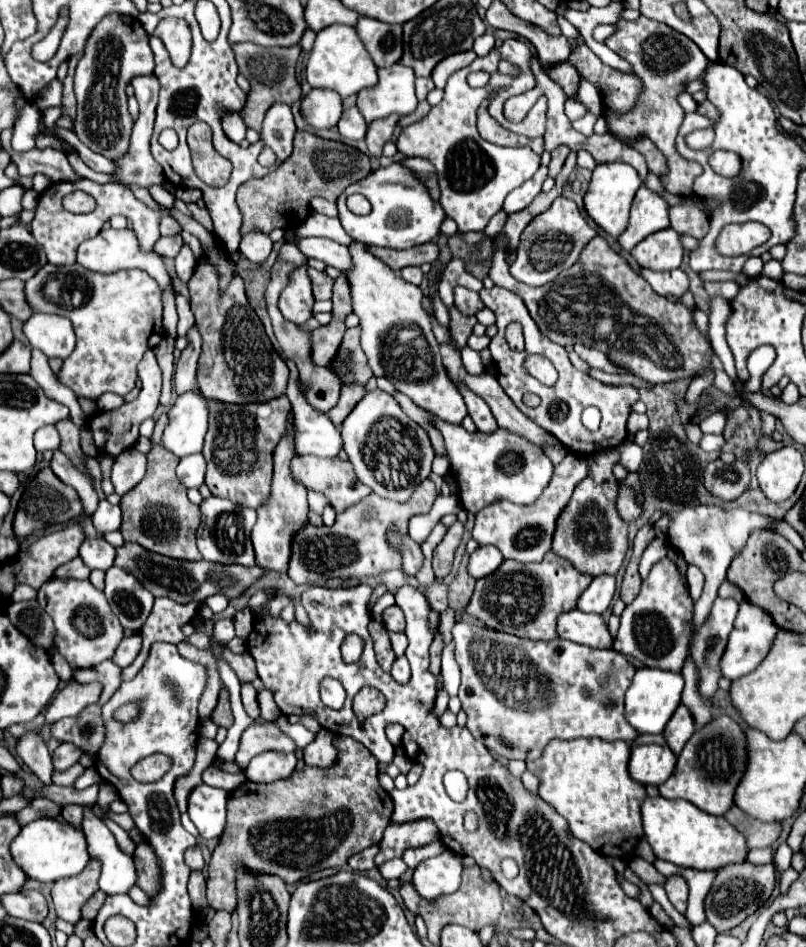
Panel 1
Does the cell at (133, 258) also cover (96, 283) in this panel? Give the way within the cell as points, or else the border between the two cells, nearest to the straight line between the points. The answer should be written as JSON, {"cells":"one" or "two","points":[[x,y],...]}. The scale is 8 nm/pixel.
{"cells":"two","points":[[77,263],[88,270],[93,270],[100,274],[113,274],[120,270],[135,269],[147,272],[163,289],[162,326],[165,333]]}

